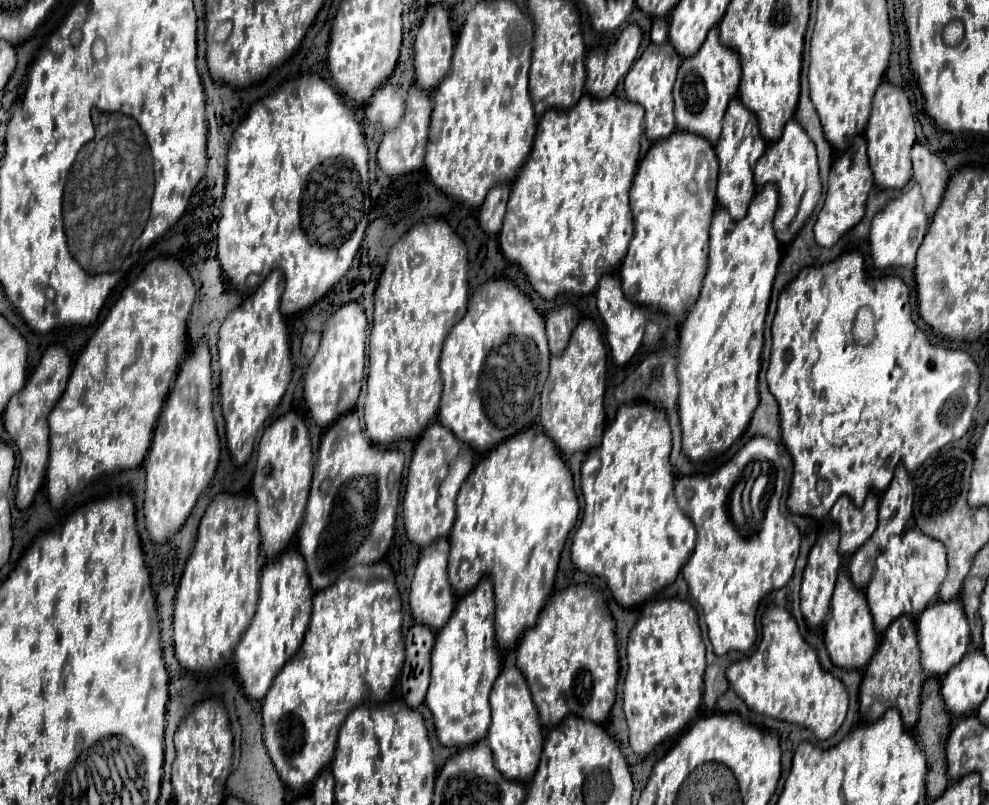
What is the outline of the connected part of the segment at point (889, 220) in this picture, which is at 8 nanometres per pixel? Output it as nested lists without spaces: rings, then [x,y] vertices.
[[[915,184],[909,192],[905,192],[901,198],[887,204],[883,212],[879,212],[871,222],[871,234],[869,234],[869,246],[871,246],[871,260],[873,268],[893,268],[893,266],[913,266],[915,254],[929,230],[929,216],[923,212],[923,200],[919,194],[919,186]]]

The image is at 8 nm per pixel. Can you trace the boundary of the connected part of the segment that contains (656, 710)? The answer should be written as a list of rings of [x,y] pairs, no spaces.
[[[679,598],[647,602],[639,612],[635,628],[631,630],[627,644],[627,660],[629,660],[629,672],[623,688],[623,700],[625,700],[623,710],[629,724],[629,740],[635,754],[647,756],[663,740],[681,736],[681,732],[685,732],[691,726],[691,722],[697,718],[703,700],[705,644],[701,640],[701,630],[695,610]]]

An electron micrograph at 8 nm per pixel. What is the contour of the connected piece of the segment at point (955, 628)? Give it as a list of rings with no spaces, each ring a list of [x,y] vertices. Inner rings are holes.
[[[961,600],[929,604],[929,608],[925,608],[925,612],[917,620],[917,632],[919,632],[919,648],[921,648],[921,666],[929,678],[945,676],[945,672],[949,672],[953,664],[961,662],[961,658],[965,656],[971,644],[969,622],[963,612]]]

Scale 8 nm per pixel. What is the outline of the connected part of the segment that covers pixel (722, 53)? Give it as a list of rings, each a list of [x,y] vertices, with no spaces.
[[[713,28],[707,34],[707,40],[703,42],[701,50],[691,58],[683,58],[683,64],[679,68],[677,82],[673,86],[677,130],[703,136],[715,146],[721,136],[721,120],[727,110],[727,104],[731,98],[737,96],[739,80],[741,80],[741,62],[737,60],[737,52],[721,46],[717,28]]]

